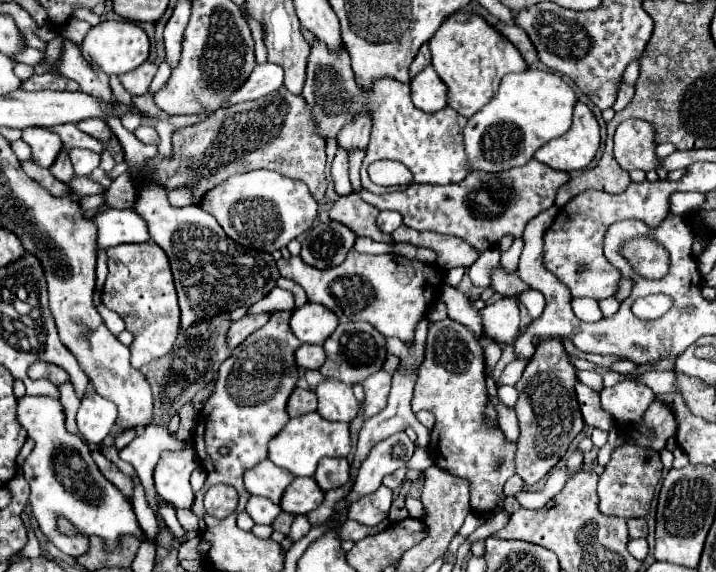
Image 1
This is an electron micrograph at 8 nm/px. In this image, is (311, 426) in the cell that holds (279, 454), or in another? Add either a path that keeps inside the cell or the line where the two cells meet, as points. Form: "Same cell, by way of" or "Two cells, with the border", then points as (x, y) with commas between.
Same cell, by way of (299, 440)

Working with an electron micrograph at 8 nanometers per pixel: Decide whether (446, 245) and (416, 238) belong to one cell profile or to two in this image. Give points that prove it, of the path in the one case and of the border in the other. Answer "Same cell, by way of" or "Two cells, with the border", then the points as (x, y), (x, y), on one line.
Same cell, by way of (432, 237)

